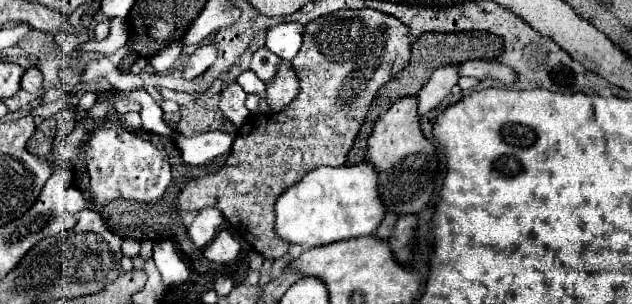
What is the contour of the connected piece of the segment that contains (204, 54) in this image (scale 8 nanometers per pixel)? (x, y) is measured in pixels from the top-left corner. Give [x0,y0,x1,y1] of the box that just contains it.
[184,40,218,78]

